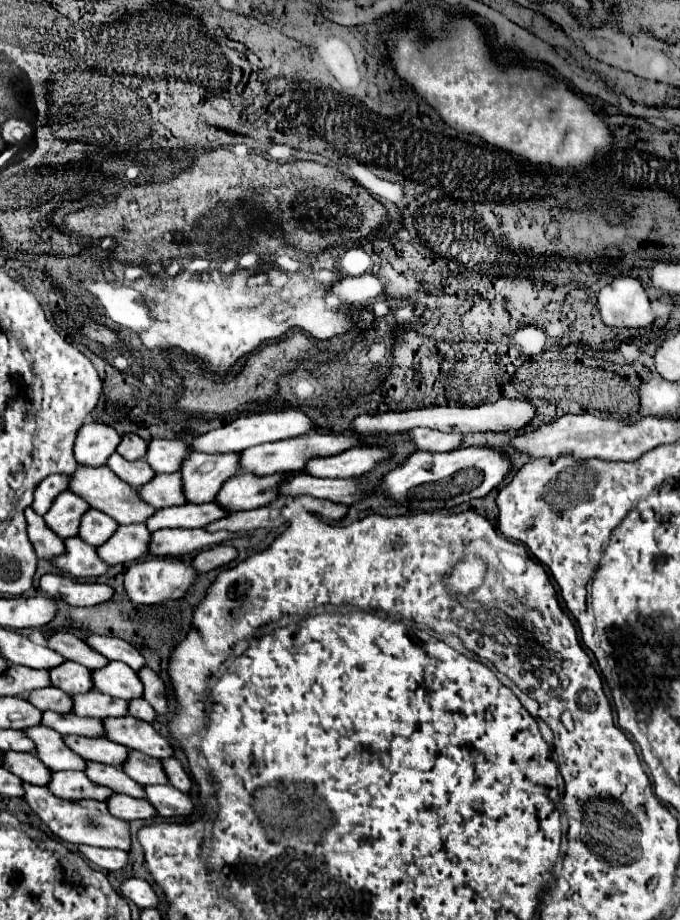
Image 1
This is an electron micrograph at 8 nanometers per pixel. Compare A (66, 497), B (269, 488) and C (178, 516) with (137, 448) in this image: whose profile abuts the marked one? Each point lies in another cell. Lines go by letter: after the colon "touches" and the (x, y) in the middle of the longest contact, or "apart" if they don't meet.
A: apart
B: apart
C: apart

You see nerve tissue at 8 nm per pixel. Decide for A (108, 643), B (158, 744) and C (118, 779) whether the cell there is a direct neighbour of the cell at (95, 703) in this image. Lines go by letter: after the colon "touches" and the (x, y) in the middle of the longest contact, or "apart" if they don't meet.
A: apart
B: touches (114, 716)
C: apart

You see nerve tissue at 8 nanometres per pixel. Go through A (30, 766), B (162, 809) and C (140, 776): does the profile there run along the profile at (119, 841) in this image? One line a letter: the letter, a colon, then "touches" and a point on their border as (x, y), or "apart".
A: touches (34, 784)
B: apart
C: apart

